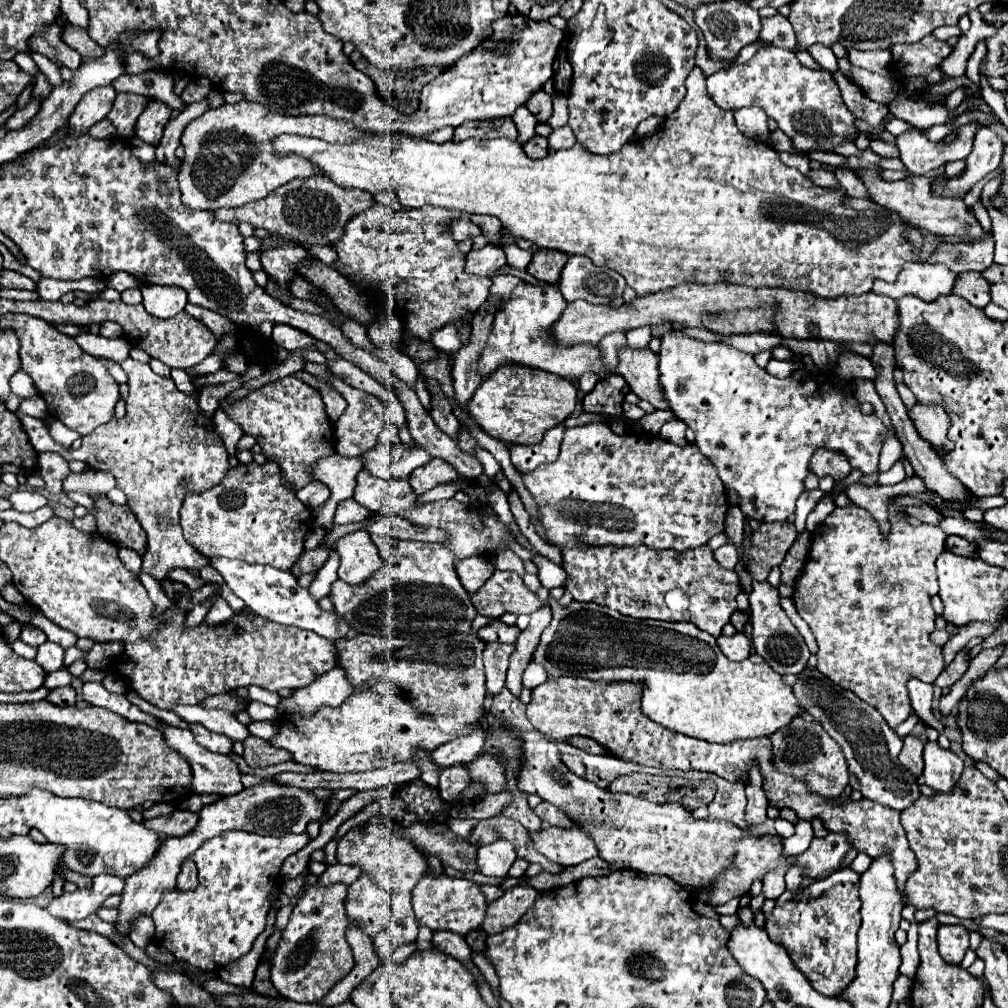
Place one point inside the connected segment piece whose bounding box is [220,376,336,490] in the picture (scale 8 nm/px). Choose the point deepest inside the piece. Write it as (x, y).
(288, 418)

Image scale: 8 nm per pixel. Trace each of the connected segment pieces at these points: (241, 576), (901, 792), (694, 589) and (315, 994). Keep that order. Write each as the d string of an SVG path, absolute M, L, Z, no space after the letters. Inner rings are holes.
M210 558L210 566L214 566L224 576L226 584L234 590L234 594L240 596L246 602L246 606L254 610L258 616L278 624L290 624L304 630L312 630L332 642L350 636L350 626L338 614L320 610L318 602L310 596L310 592L298 586L294 574L264 564L246 564L242 560L228 558Z
M808 668L800 672L796 684L792 686L796 700L800 702L802 712L810 714L816 722L828 722L822 724L822 728L838 742L842 748L848 772L850 772L850 786L852 790L862 792L864 798L872 802L880 802L894 810L904 810L910 806L918 796L918 778L914 778L902 764L898 762L898 754L904 746L904 738L898 736L884 718L880 718L880 712L860 698L852 694L850 690L844 690L840 686L828 684L828 678L818 674L818 668ZM830 722L834 726L830 726Z
M602 546L602 548L576 548L562 550L564 564L562 568L568 572L568 582L564 588L574 596L574 600L582 602L598 602L606 604L620 614L632 618L652 618L652 620L686 620L694 622L700 630L720 636L722 628L730 622L730 614L736 610L736 594L738 594L738 574L732 570L724 570L712 556L708 546L700 546L686 552L676 550L652 550L648 546L636 548L618 548L618 546ZM672 588L680 588L688 594L690 606L682 612L672 612L664 596Z
M310 872L304 880L304 894L298 898L290 922L282 930L278 950L272 958L270 980L274 988L288 1000L318 1002L354 966L352 950L346 942L348 918L344 910L344 900L348 894L348 886L344 882L320 886L320 878Z

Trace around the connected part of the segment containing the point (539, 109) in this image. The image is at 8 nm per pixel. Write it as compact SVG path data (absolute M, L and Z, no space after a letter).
M538 90L528 102L528 110L536 116L538 122L546 122L552 116L552 96L546 94L544 90Z

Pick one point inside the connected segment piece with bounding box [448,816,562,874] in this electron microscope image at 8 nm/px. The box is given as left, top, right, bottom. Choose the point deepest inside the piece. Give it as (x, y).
(479, 832)

